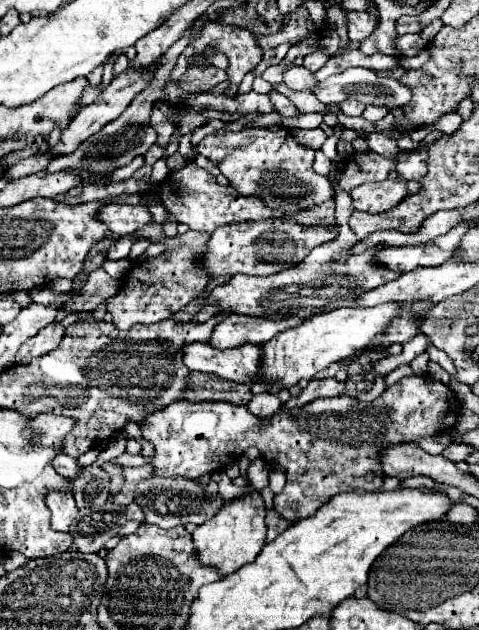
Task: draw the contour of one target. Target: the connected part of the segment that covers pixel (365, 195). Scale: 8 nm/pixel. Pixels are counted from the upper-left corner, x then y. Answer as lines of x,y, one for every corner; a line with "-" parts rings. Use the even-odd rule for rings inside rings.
398,176
380,182
364,182
362,186
352,188
350,196
354,210
380,214
400,204
408,196
408,190
406,190
406,180

